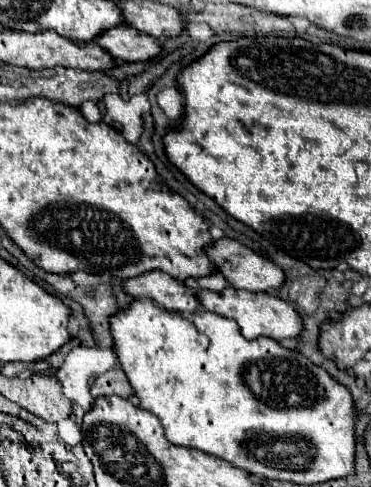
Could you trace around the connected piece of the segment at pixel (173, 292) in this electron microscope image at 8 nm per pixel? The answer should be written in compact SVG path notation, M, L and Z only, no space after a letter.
M149 271L131 279L125 279L123 291L131 297L149 297L155 299L169 311L195 311L199 307L195 293L181 285L165 271Z

